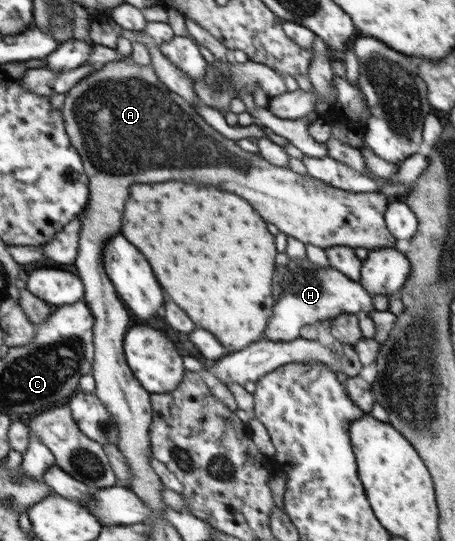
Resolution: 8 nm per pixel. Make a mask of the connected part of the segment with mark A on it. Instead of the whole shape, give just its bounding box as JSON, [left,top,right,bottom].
[61,56,396,513]

